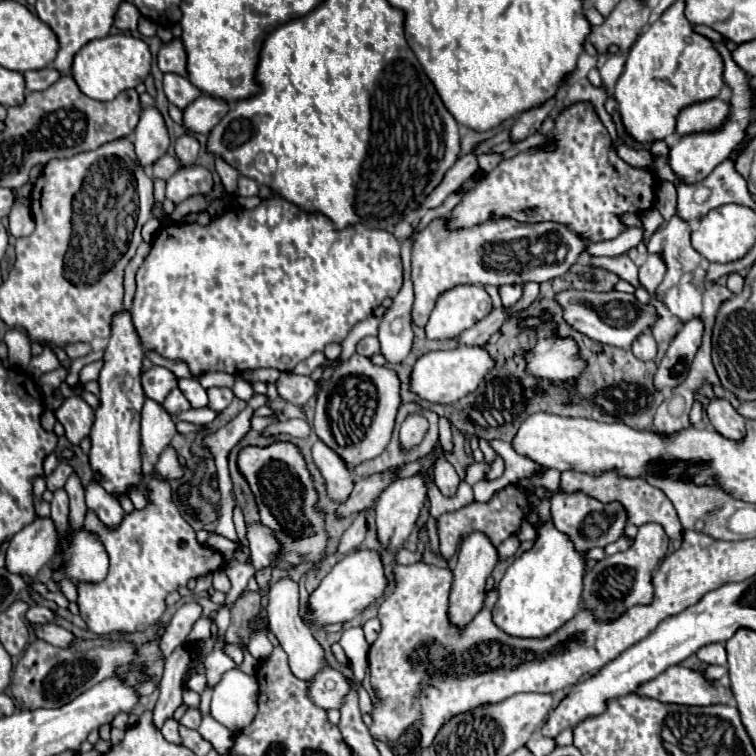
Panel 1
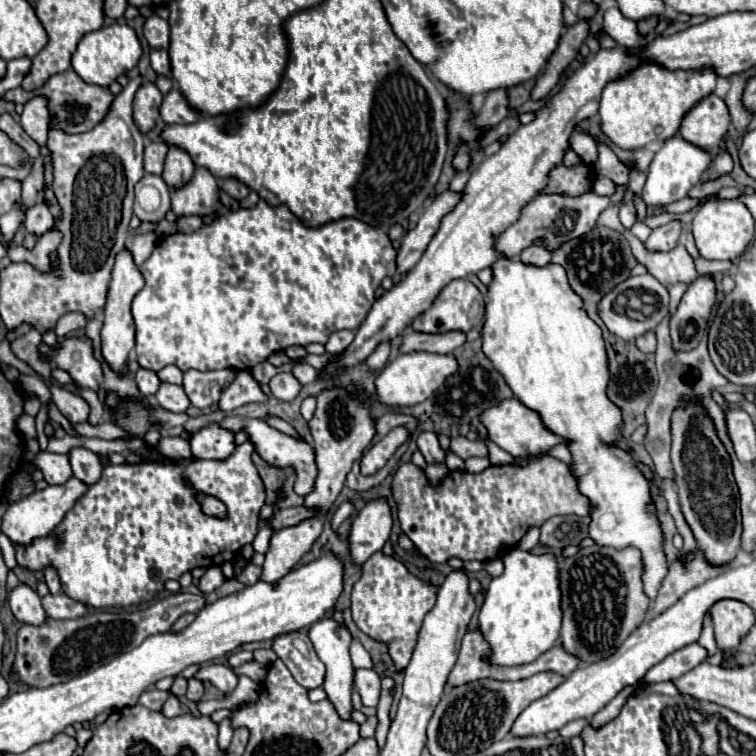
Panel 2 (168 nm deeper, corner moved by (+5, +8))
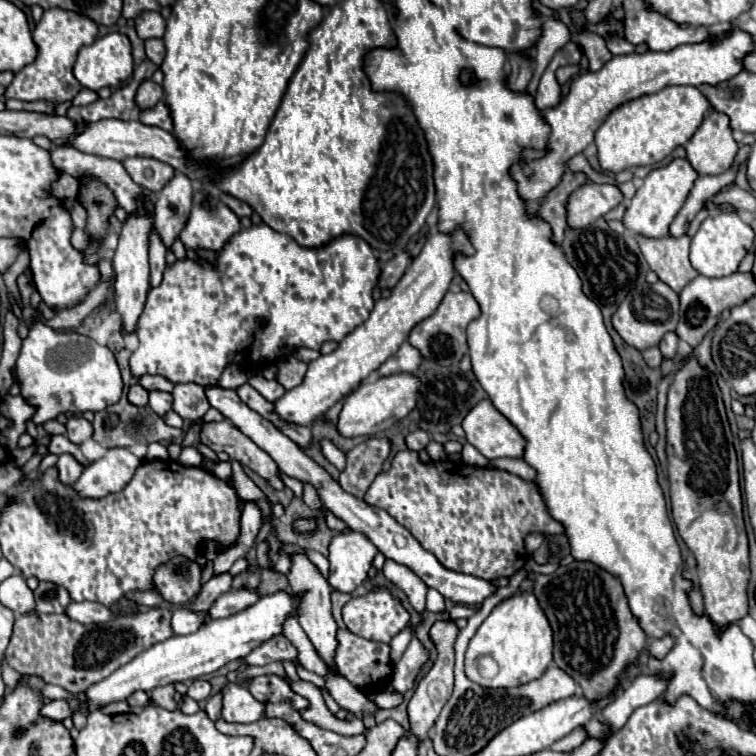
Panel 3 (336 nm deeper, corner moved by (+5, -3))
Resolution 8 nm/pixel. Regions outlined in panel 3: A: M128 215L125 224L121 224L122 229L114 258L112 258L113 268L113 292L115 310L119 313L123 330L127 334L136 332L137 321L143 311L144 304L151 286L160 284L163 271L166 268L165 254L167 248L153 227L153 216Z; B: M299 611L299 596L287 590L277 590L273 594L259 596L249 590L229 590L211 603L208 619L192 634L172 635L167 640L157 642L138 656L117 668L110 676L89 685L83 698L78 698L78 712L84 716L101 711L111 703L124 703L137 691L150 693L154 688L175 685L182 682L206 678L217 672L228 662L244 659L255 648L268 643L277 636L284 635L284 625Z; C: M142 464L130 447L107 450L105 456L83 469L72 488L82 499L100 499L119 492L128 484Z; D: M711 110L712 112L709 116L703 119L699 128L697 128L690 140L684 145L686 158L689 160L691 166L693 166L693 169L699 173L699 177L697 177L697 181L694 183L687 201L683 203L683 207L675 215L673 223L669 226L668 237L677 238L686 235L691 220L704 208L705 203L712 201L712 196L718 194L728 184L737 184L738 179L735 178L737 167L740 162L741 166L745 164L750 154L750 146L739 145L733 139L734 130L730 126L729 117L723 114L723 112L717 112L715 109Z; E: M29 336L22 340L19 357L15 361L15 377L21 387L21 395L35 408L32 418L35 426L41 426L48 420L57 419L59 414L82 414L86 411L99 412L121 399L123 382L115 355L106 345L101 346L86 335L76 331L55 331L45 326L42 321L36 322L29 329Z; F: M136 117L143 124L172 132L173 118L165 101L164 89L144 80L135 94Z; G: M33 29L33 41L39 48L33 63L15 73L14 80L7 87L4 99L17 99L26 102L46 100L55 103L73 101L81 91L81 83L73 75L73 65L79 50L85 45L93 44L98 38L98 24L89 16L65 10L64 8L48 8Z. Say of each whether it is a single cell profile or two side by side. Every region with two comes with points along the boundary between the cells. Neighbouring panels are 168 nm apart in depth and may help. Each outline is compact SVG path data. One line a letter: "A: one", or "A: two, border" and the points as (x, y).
A: two, border (152, 226), (147, 237), (149, 283), (151, 285)
B: two, border (258, 595), (252, 603), (229, 615), (208, 619)
C: one
D: two, border (740, 145), (737, 148), (732, 164), (726, 170), (717, 174), (699, 175)
E: one
F: two, border (164, 100), (158, 101), (148, 109), (136, 112)
G: one

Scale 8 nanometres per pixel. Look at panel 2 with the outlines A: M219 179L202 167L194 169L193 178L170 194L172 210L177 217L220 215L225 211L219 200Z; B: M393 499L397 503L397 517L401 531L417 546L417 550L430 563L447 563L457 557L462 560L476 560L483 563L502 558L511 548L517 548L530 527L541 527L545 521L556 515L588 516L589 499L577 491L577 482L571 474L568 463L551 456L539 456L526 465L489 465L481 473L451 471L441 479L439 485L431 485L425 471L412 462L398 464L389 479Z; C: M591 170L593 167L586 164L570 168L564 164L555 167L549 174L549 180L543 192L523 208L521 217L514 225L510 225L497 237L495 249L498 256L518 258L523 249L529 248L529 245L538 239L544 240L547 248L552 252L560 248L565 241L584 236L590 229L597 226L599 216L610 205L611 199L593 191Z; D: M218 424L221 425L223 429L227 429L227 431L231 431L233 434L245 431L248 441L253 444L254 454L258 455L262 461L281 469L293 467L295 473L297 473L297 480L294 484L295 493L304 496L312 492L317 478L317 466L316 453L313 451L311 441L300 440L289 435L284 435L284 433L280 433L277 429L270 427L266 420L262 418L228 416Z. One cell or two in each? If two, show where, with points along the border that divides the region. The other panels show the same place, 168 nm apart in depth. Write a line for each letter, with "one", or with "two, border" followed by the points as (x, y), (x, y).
A: one
B: one
C: two, border (591, 188), (579, 195), (542, 192)
D: one

